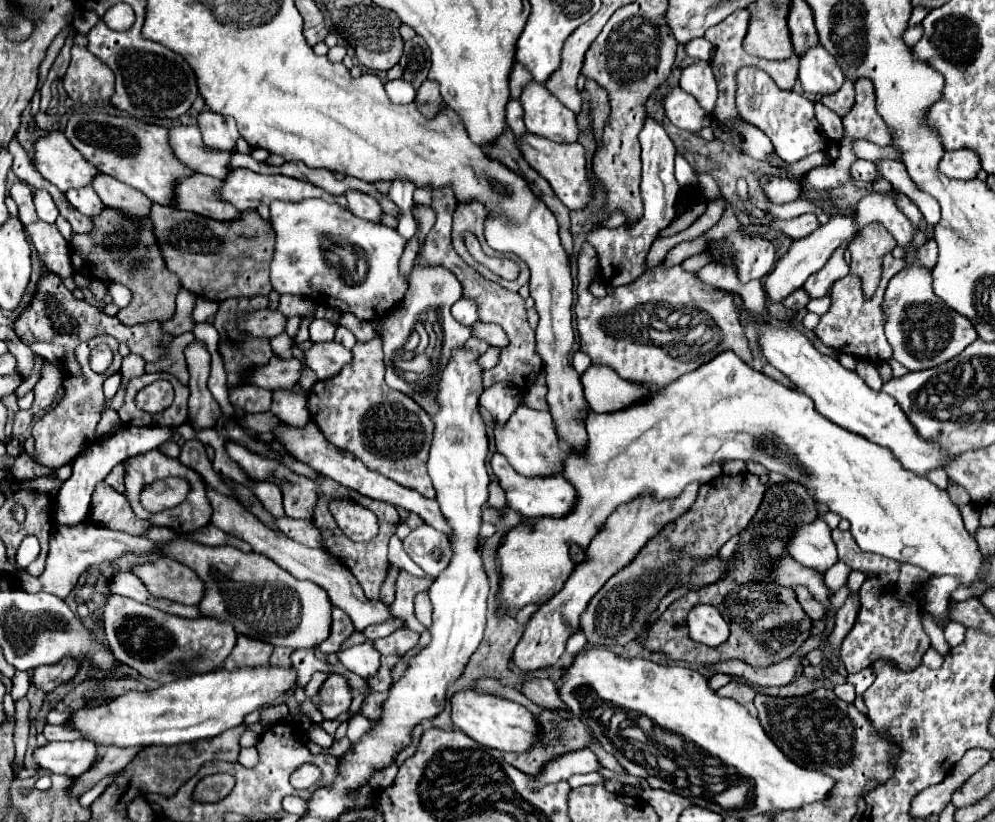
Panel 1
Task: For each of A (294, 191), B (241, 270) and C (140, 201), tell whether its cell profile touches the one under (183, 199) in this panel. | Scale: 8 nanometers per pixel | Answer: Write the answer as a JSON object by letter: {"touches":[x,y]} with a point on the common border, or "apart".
{"A":{"touches":[226,201]},"B":{"touches":[205,216]},"C":"apart"}

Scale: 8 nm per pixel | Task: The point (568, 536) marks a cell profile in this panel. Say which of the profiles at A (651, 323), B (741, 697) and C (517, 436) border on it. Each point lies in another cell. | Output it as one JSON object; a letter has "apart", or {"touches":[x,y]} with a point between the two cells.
{"A":{"touches":[702,364]},"B":"apart","C":{"touches":[563,461]}}

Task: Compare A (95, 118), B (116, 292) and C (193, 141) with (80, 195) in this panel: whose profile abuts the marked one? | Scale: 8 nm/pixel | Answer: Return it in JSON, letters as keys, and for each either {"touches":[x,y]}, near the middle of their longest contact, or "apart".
{"A":"apart","B":"apart","C":"apart"}

